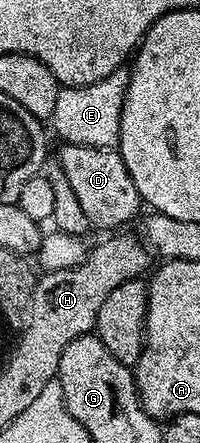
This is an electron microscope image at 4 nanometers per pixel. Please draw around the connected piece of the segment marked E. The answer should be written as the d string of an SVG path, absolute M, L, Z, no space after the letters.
M118 70L91 86L62 87L55 98L55 110L51 117L51 125L62 136L60 139L67 144L116 149L123 98L128 85L128 71Z

